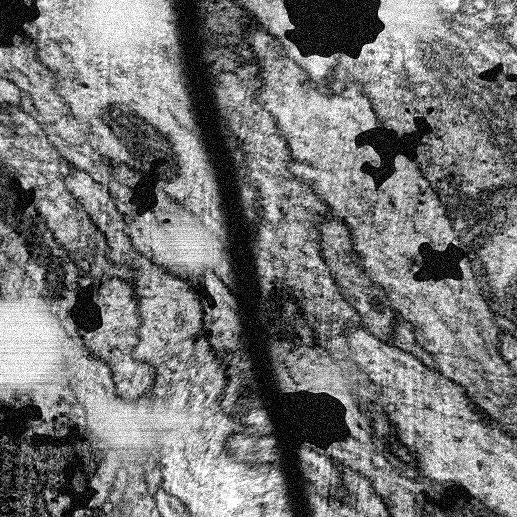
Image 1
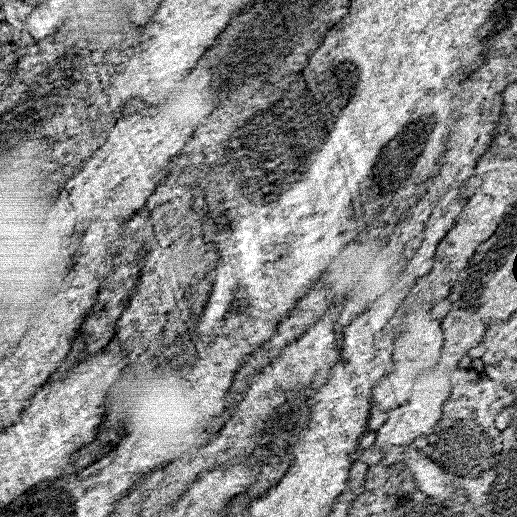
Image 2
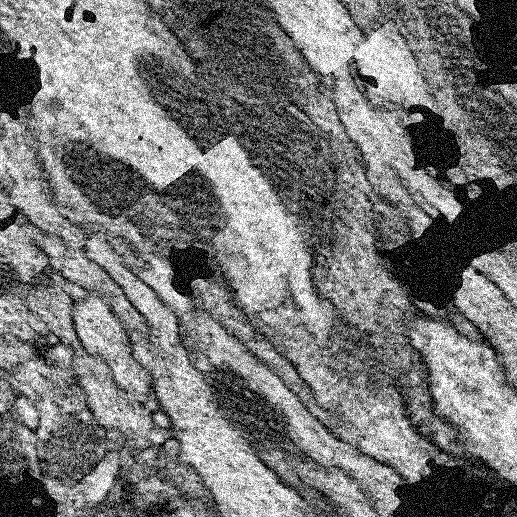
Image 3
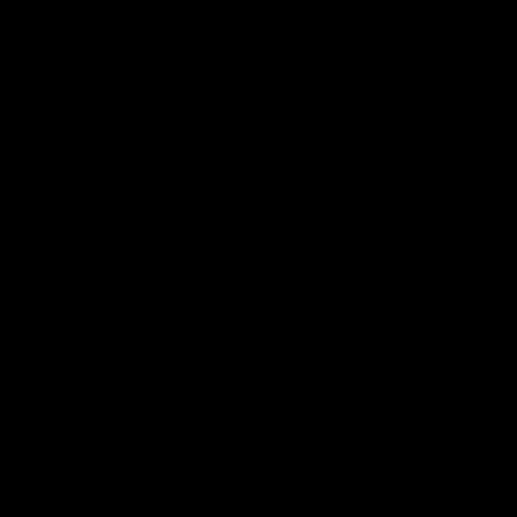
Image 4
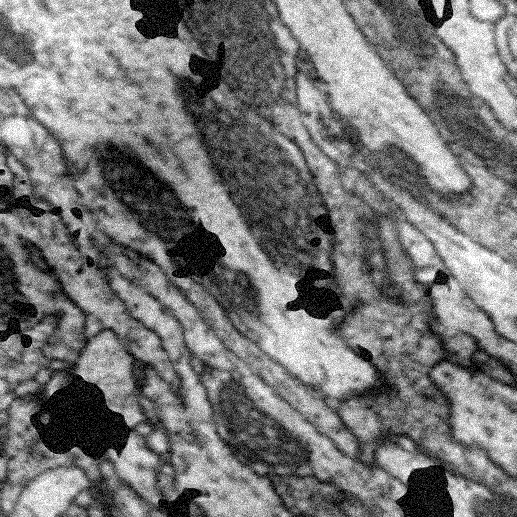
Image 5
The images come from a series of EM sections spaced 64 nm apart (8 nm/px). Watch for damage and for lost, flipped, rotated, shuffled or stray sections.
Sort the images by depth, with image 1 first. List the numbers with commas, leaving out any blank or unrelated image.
1, 2, 3, 5

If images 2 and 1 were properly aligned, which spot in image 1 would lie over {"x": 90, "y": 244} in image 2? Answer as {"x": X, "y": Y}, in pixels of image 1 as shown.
{"x": 395, "y": 244}

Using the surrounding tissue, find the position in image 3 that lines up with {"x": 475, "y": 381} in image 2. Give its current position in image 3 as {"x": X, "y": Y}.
{"x": 46, "y": 360}

